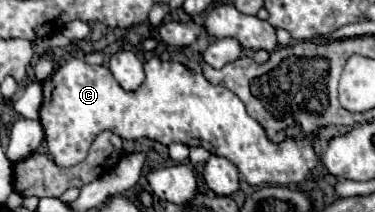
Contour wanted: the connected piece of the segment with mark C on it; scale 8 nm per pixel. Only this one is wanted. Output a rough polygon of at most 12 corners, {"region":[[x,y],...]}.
{"region":[[159,57],[121,89],[69,59],[41,83],[59,167],[101,131],[185,143],[249,185],[299,183],[315,135],[275,145],[241,99]]}

